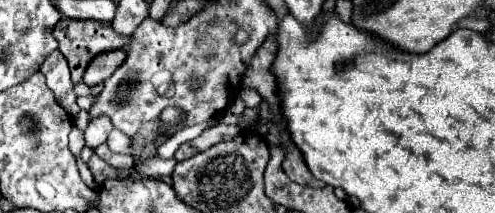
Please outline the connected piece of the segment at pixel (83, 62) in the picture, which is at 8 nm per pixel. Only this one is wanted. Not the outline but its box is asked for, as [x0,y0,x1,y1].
[53,18,129,84]

